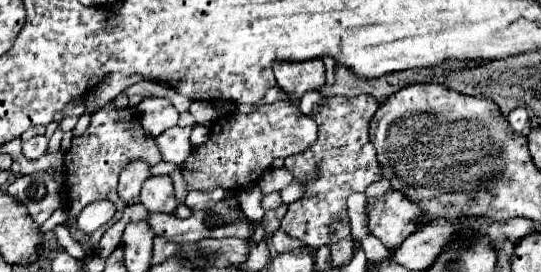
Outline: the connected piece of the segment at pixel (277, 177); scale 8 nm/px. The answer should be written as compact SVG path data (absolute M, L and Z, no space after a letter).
M269 168L265 172L265 176L261 176L261 180L259 180L259 188L261 188L263 194L269 194L269 192L275 192L275 190L281 190L291 180L293 180L293 176L287 168Z

